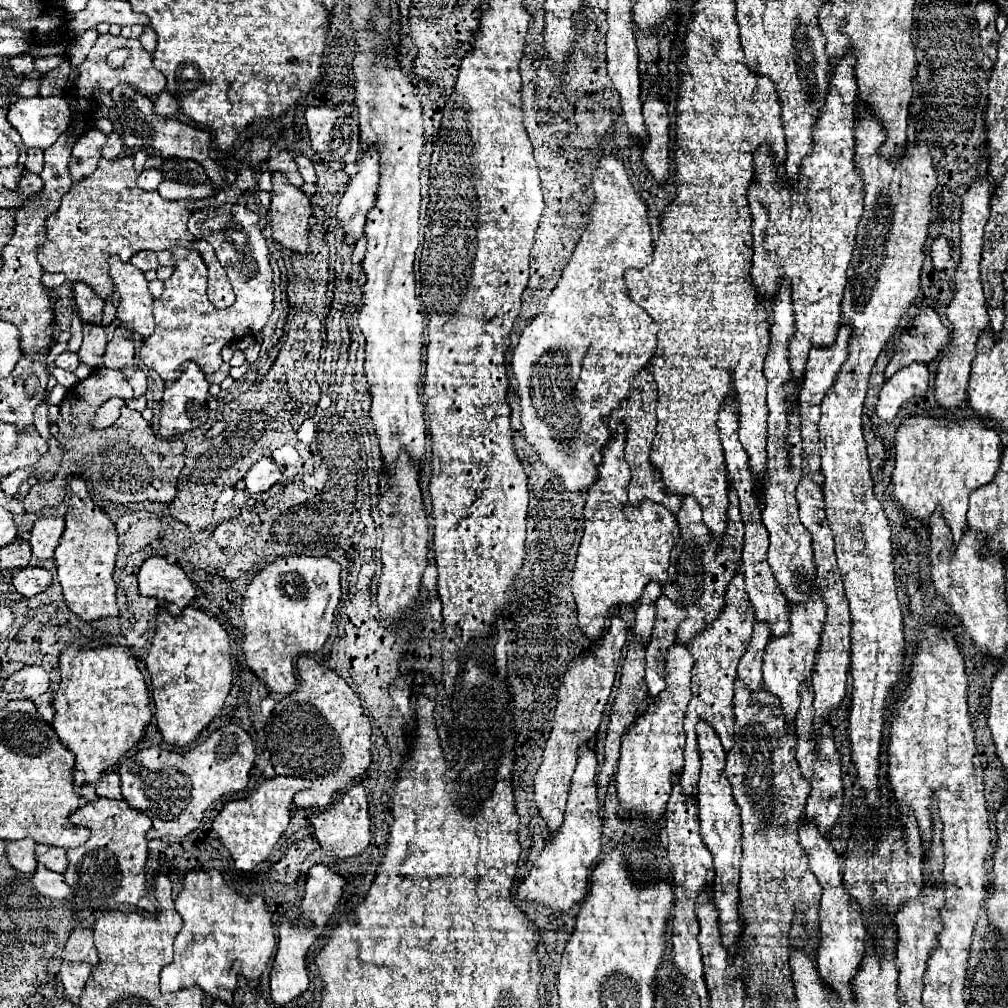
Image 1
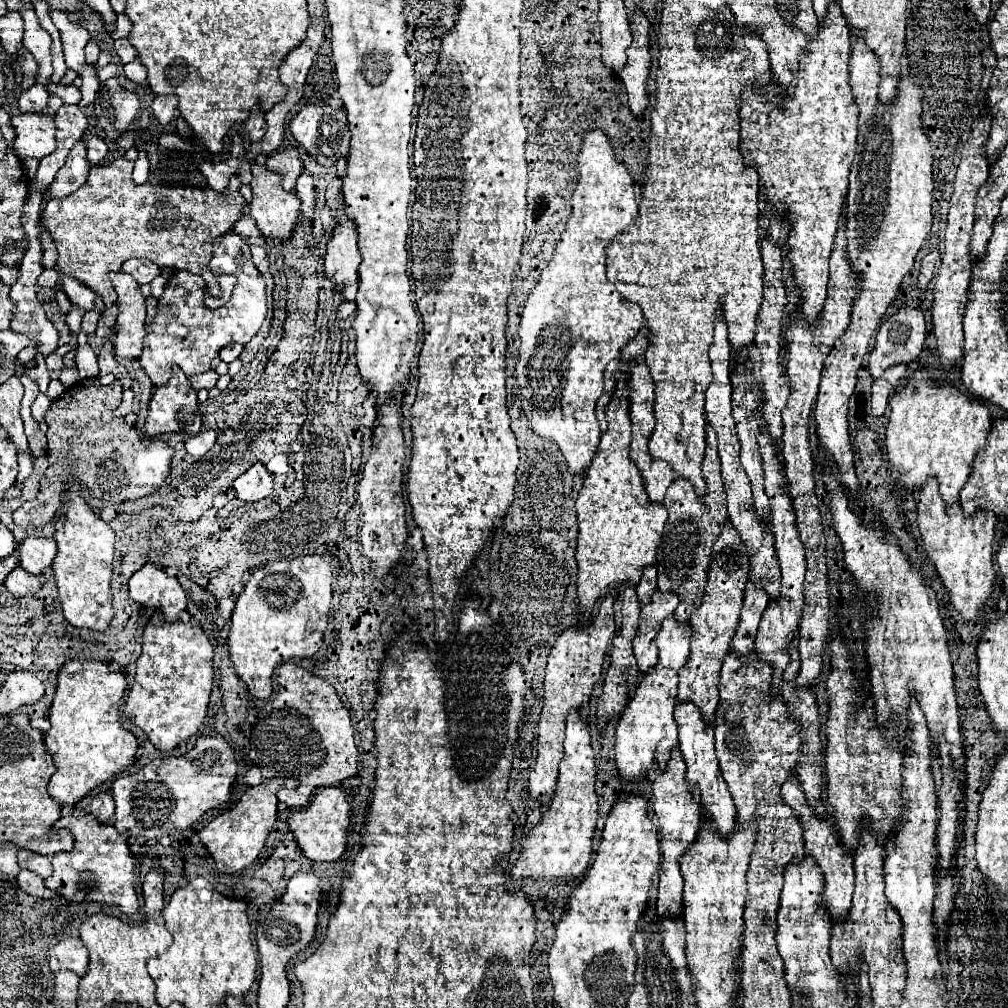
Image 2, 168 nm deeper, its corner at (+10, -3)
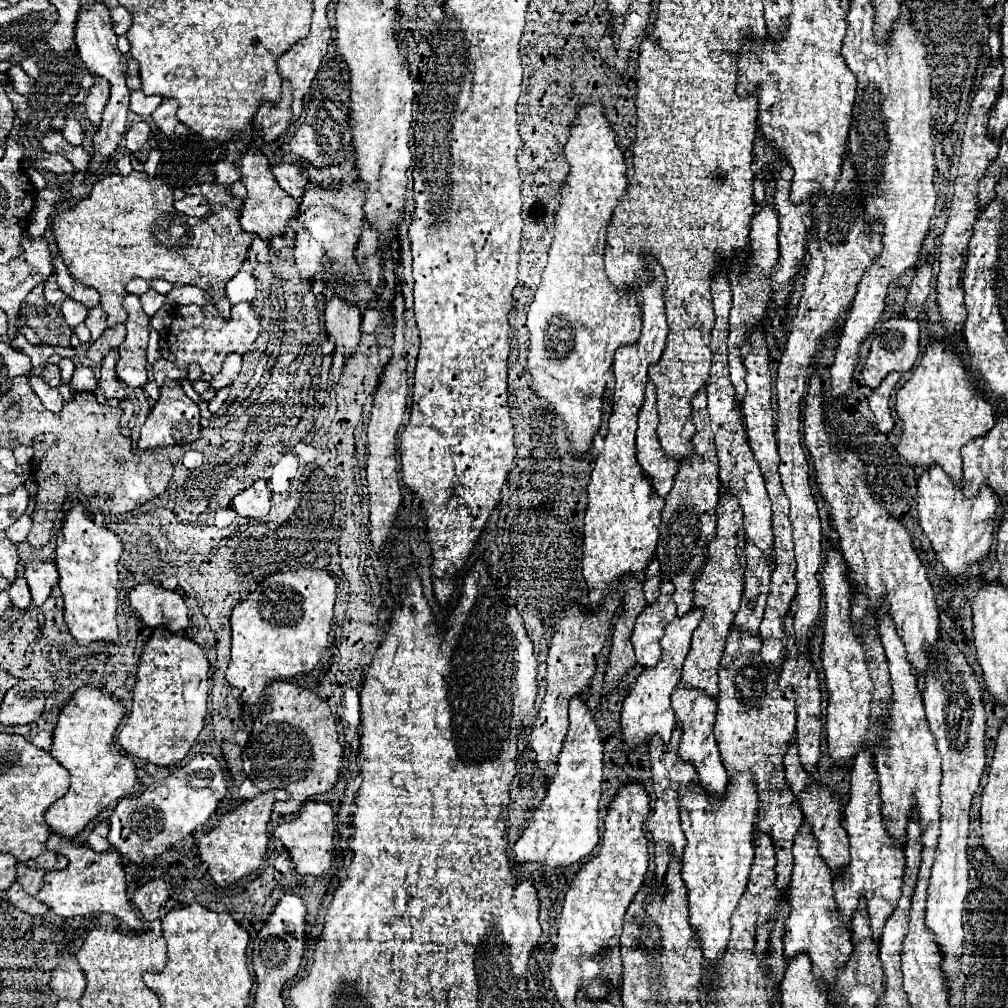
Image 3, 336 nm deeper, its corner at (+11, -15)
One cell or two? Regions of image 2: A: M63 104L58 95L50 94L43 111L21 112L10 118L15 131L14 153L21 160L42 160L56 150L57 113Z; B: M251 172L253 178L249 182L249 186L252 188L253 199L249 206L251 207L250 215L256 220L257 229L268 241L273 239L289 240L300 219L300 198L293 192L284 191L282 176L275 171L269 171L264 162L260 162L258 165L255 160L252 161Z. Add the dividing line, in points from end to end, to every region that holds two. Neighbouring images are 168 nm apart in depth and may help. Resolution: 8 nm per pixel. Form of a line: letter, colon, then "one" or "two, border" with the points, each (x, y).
A: one
B: one

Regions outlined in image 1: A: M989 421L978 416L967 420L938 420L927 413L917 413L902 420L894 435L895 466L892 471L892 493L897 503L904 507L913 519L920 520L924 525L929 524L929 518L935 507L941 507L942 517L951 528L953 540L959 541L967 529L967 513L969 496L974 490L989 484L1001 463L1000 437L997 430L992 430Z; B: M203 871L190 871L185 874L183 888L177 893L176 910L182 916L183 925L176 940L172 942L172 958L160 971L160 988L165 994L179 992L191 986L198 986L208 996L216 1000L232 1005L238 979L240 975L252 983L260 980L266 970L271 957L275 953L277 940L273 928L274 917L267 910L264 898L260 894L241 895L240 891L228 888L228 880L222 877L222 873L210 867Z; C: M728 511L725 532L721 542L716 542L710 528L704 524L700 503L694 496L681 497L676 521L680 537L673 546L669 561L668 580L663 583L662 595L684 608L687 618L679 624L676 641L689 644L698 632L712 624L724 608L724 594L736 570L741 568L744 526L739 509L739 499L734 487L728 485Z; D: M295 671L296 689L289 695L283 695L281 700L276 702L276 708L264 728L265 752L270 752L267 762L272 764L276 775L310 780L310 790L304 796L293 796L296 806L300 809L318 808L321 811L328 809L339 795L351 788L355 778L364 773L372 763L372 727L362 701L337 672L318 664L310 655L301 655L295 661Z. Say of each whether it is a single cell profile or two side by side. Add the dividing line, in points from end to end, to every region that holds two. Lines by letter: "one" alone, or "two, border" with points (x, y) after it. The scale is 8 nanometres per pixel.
A: one
B: one
C: one
D: one

